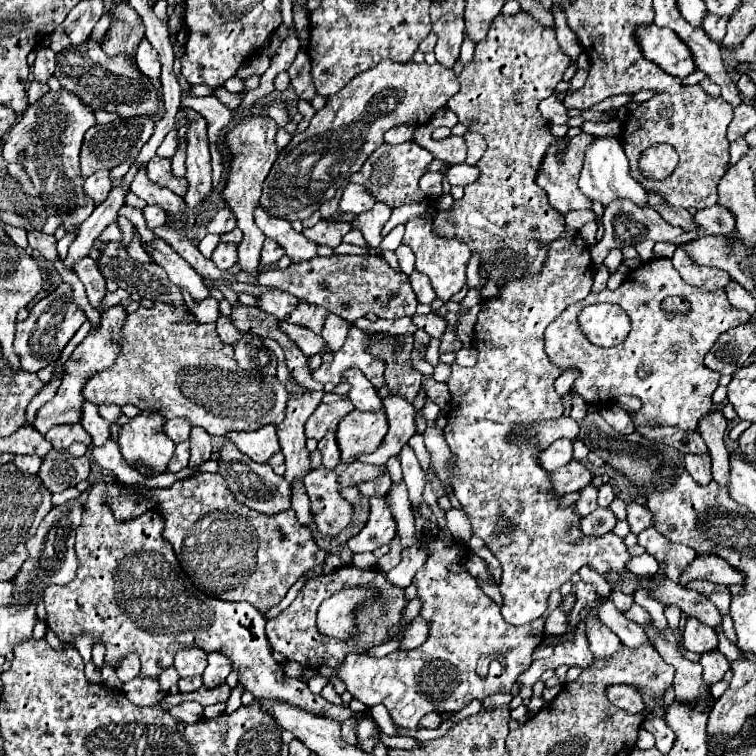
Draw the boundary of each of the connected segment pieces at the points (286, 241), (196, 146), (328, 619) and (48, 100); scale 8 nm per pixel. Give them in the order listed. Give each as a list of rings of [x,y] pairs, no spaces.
[[[257,208],[255,224],[267,238],[275,240],[285,250],[285,254],[291,258],[291,264],[299,264],[303,260],[311,260],[317,256],[319,246],[315,242],[307,240],[303,234],[297,234],[289,222],[273,218],[273,216],[265,214],[265,210]]]
[[[185,110],[187,118],[191,120],[191,126],[187,130],[187,172],[185,178],[189,182],[189,190],[185,194],[187,206],[195,208],[205,202],[205,198],[211,194],[211,156],[207,146],[207,120],[201,118],[195,110]]]
[[[347,588],[327,598],[317,612],[319,632],[339,640],[349,640],[355,632],[353,610],[367,598],[371,598],[371,592],[365,588]]]
[[[67,90],[47,92],[41,100],[31,104],[19,118],[19,122],[5,134],[3,156],[7,162],[17,160],[21,150],[27,152],[25,172],[41,194],[45,212],[57,216],[65,232],[77,232],[85,218],[93,212],[95,202],[83,192],[83,178],[79,174],[79,148],[85,132],[95,124],[93,110],[79,98],[73,98]]]

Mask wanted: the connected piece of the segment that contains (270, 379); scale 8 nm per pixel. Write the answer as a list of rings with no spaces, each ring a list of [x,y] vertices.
[[[161,302],[153,308],[139,306],[131,312],[123,324],[123,350],[117,362],[95,374],[85,388],[83,396],[93,404],[133,404],[139,410],[157,410],[165,418],[185,418],[193,426],[205,428],[209,434],[227,434],[231,430],[259,430],[265,424],[277,426],[285,418],[289,392],[277,380],[277,376],[249,374],[241,370],[233,358],[233,348],[219,342],[215,324],[187,322],[185,310],[173,310]]]

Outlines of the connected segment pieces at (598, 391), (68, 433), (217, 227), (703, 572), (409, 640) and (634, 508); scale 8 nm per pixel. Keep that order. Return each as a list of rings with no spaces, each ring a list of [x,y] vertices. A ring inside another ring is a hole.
[[[653,258],[629,272],[617,290],[605,288],[599,294],[589,294],[585,300],[571,304],[545,332],[545,350],[561,368],[577,368],[581,376],[573,384],[573,392],[579,394],[585,404],[597,410],[613,404],[617,396],[629,394],[641,400],[641,410],[633,414],[633,424],[639,426],[675,426],[681,430],[695,430],[697,422],[709,414],[713,400],[711,394],[717,388],[719,374],[705,368],[703,358],[715,344],[719,334],[739,324],[749,322],[749,314],[733,310],[727,302],[725,290],[705,292],[693,288],[681,280],[669,258]],[[665,296],[681,296],[691,302],[687,316],[671,316],[661,310]],[[597,302],[609,302],[621,306],[631,318],[631,332],[627,340],[613,348],[595,346],[581,332],[577,316],[579,312]]]
[[[73,424],[73,426],[57,426],[57,428],[51,428],[45,438],[53,444],[53,448],[61,450],[61,448],[67,448],[71,446],[73,442],[83,442],[85,446],[91,448],[91,438],[89,434],[85,432],[85,428],[81,424]]]
[[[225,206],[213,216],[213,220],[207,226],[207,232],[211,232],[211,234],[225,234],[225,232],[231,232],[235,228],[235,224],[237,224],[237,220],[235,220],[233,210],[229,206]]]
[[[695,556],[695,560],[687,566],[687,570],[681,574],[681,584],[687,584],[689,580],[703,578],[709,582],[733,586],[733,584],[745,584],[745,574],[737,568],[733,568],[727,560],[711,556]]]
[[[420,616],[409,622],[409,626],[403,631],[403,642],[401,648],[417,648],[427,638],[427,622]]]
[[[631,502],[627,506],[627,522],[631,526],[631,532],[633,534],[639,534],[641,530],[653,526],[655,524],[655,518],[653,518],[653,512],[647,506],[643,506],[639,502]]]

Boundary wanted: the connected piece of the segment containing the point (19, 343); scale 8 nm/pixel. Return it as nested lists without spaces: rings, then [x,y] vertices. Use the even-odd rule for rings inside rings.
[[[65,282],[59,284],[57,290],[53,290],[49,296],[45,296],[41,302],[33,306],[25,322],[17,322],[15,350],[21,356],[21,366],[27,372],[37,372],[39,368],[53,364],[57,360],[57,354],[63,352],[63,348],[67,346],[67,342],[73,338],[73,334],[79,330],[83,322],[85,322],[85,314],[73,302],[71,286]]]

